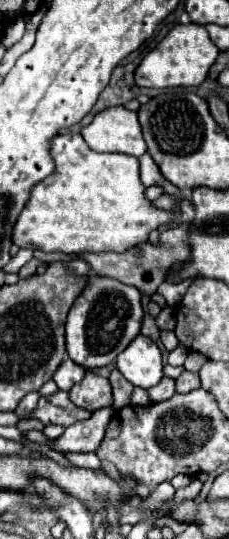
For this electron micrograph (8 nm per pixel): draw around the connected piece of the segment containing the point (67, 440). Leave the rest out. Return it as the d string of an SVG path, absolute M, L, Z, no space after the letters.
M111 406L93 412L93 416L89 420L83 420L83 422L73 424L55 442L49 442L43 436L43 432L35 432L35 430L33 432L27 432L27 438L31 442L49 444L53 450L59 450L59 452L93 452L101 444L103 434L105 434L105 428L107 428L113 412L115 410Z

